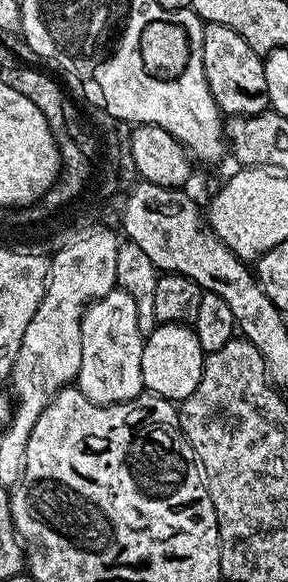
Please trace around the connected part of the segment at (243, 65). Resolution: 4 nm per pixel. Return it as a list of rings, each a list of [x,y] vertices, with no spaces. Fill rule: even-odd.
[[[205,23],[204,31],[204,79],[208,79],[208,91],[212,91],[212,99],[216,99],[219,109],[230,117],[251,117],[257,113],[267,112],[270,100],[266,94],[266,63],[263,54],[252,51],[232,27],[224,27],[224,23]]]

